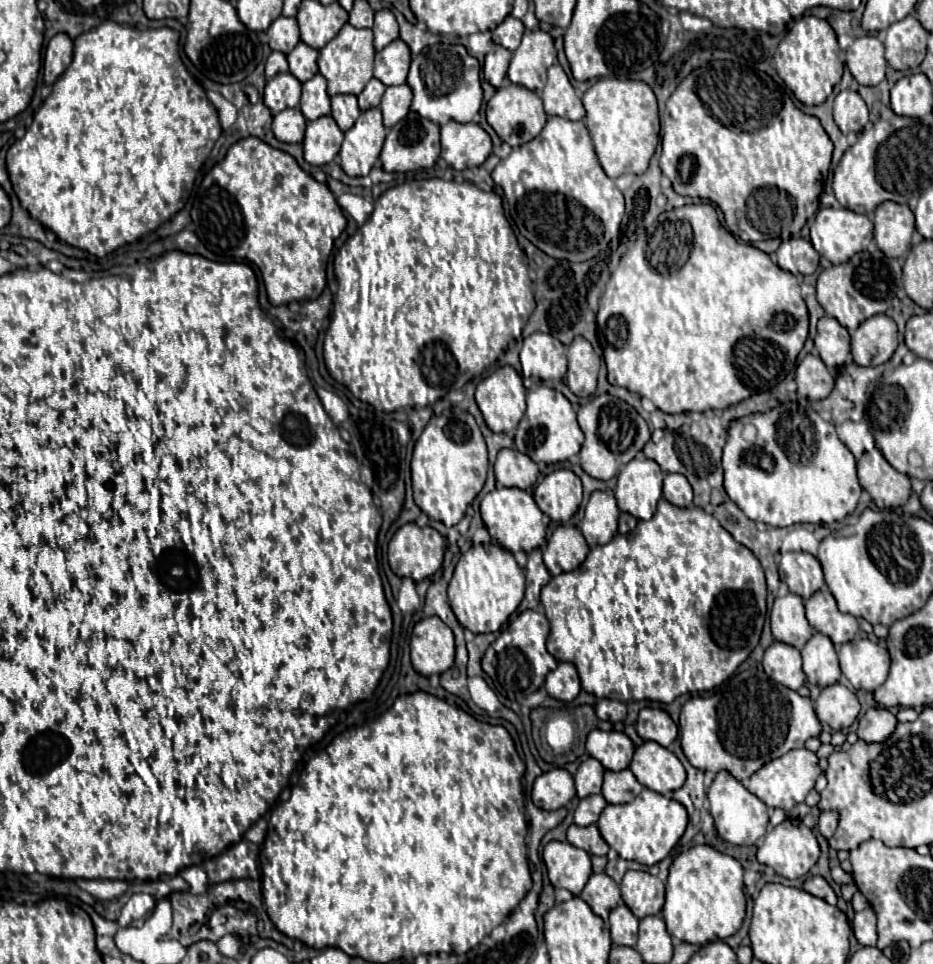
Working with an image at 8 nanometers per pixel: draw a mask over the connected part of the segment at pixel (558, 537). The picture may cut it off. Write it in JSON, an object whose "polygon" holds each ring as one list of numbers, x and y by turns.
{"polygon":[[559,525,549,539,547,551,543,553,545,567,549,573,561,575,565,571,575,571,587,557,589,547,577,527]]}

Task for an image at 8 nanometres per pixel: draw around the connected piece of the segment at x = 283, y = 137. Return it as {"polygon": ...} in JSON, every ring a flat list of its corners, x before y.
{"polygon":[[285,109,273,117,273,133,283,143,301,143,305,135,305,117,301,109]]}

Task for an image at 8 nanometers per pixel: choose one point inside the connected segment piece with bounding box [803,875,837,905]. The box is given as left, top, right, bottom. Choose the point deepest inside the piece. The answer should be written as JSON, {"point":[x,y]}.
{"point":[817,886]}

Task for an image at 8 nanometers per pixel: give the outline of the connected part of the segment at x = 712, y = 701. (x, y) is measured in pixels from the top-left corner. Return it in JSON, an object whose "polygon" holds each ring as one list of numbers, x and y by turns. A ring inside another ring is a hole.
{"polygon":[[749,669,733,675,725,681,713,695,709,697,693,697,689,699,679,715,681,729,681,747,689,763,701,771,729,771,737,781,747,781,755,771,759,771,765,763,785,755,791,749,801,749,807,739,819,737,823,727,813,711,813,703,807,697,801,697,797,691,783,687,773,681,765,671]]}

